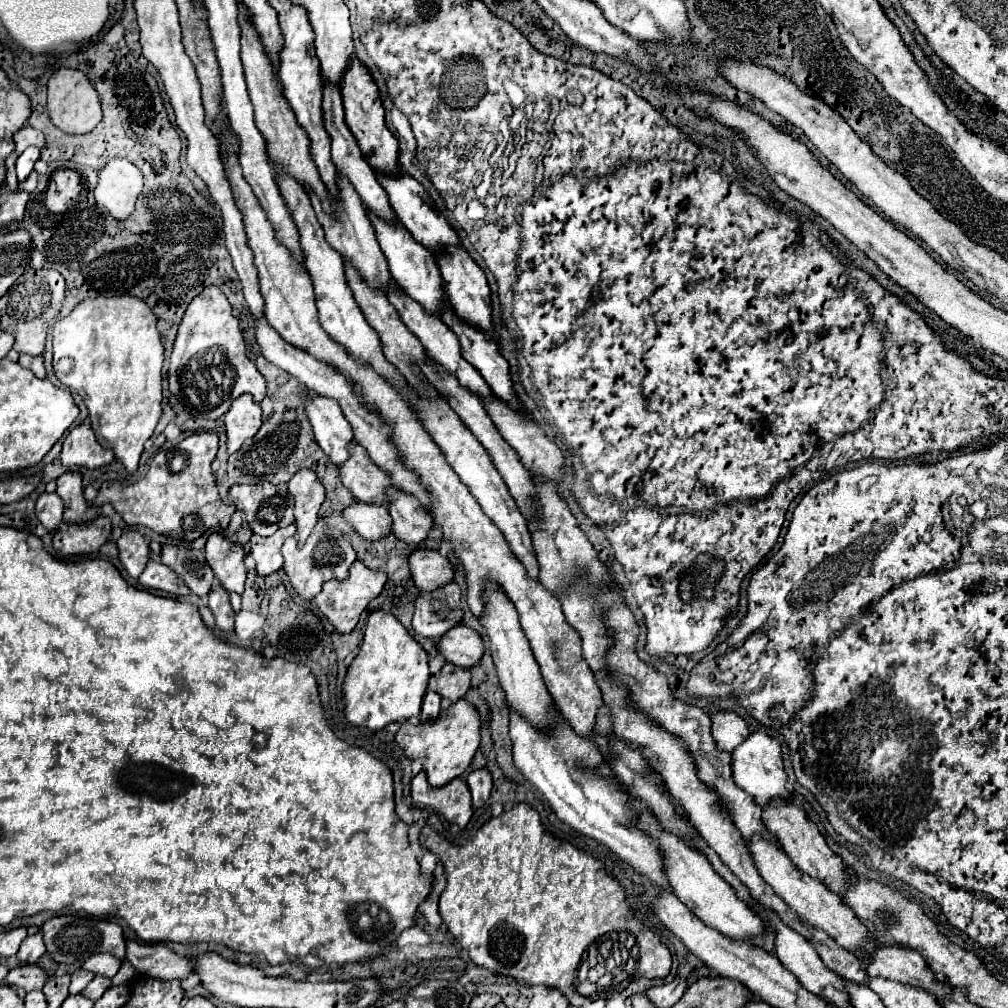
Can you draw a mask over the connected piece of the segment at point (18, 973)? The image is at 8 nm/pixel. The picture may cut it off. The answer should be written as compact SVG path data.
M28 964L28 966L18 966L18 968L10 970L6 976L6 984L32 992L32 990L42 990L44 984L48 982L48 978L50 978L50 974L46 970L42 970L40 966Z

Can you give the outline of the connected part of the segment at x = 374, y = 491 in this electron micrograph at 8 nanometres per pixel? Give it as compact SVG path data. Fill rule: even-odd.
M354 442L354 448L350 448L350 452L350 460L340 466L342 484L350 488L356 500L386 506L386 490L394 486L390 482L390 476L370 460L366 448L362 448L358 442Z

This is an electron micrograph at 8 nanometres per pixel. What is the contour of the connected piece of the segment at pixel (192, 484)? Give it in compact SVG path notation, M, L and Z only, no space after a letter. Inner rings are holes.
M204 432L184 438L180 444L162 450L154 456L148 474L136 484L122 486L120 482L104 482L98 496L94 498L94 506L112 504L114 510L124 518L124 522L132 526L144 526L158 534L192 542L200 538L206 530L216 526L227 528L235 506L227 505L218 496L214 472L210 468L212 460L218 452L218 436Z

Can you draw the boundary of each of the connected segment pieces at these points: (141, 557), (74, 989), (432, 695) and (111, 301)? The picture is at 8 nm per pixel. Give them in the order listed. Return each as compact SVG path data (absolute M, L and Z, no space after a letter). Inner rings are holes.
M124 530L122 536L116 540L118 558L126 568L128 576L138 578L142 574L142 564L150 558L148 540L138 530Z
M76 970L74 974L72 974L72 982L70 982L70 994L80 994L88 984L90 984L90 980L94 978L94 974L92 972L88 972L88 970Z
M428 692L422 702L422 712L420 712L422 722L434 720L438 716L438 712L440 712L440 696L438 696L438 692Z
M96 296L56 320L52 330L56 378L82 396L98 442L112 448L128 472L138 470L144 442L162 416L164 346L156 322L152 308L138 296Z

